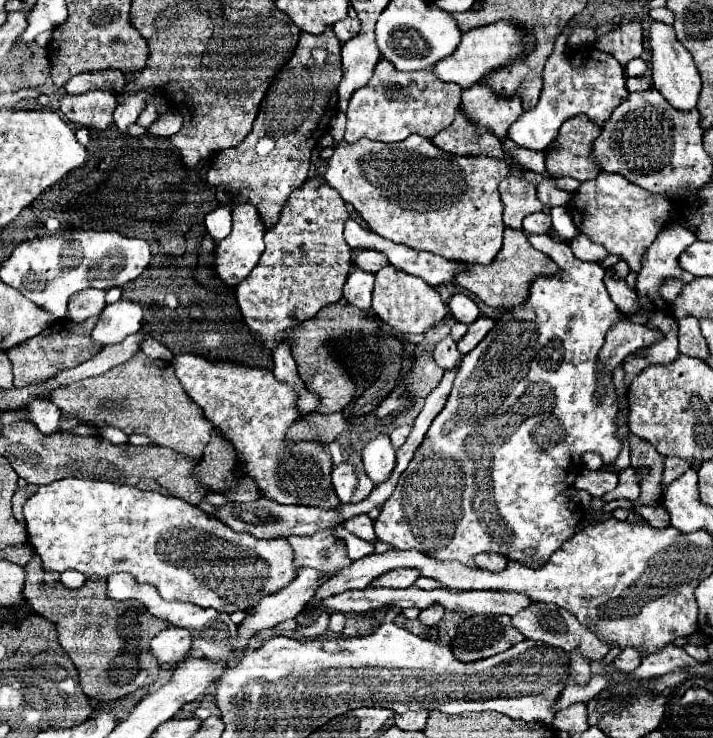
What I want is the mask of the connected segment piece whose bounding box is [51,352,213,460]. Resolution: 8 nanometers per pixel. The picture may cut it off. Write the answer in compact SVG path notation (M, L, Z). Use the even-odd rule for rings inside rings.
M137 352L125 364L119 364L95 378L85 378L83 382L59 388L51 394L51 402L61 408L65 416L79 416L81 420L97 424L111 424L123 430L127 436L143 434L155 446L171 448L193 460L201 460L203 448L209 442L209 432L213 424L205 418L203 410L187 396L179 384L173 364L165 360L153 360L143 352ZM103 400L117 400L121 406L115 410L103 410L99 404Z

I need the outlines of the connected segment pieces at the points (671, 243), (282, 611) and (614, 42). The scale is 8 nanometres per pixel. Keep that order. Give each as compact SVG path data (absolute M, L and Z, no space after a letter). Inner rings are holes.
M667 226L659 232L659 236L655 238L655 242L647 248L645 256L643 256L643 266L641 266L641 272L637 274L637 294L639 294L639 304L641 304L641 314L637 318L633 318L633 322L639 322L639 324L645 324L649 328L659 328L665 332L665 340L661 340L659 344L653 344L649 348L649 352L646 355L641 356L629 356L625 360L625 384L631 382L633 376L637 376L643 368L647 366L657 364L657 362L671 362L677 358L679 350L677 350L677 322L673 320L671 312L669 312L669 306L667 302L661 298L659 294L659 284L663 282L663 278L681 278L684 283L689 283L695 279L695 277L689 272L683 272L679 268L679 254L689 246L693 244L697 238L691 230L683 228L683 226Z
M303 568L289 586L285 586L283 590L279 590L271 596L261 598L259 604L255 604L253 608L247 610L249 616L239 626L237 650L243 652L249 638L255 636L259 630L271 628L283 620L295 618L305 608L305 604L313 598L313 594L321 582L323 580L321 580L319 572L315 572L313 568Z
M633 18L631 22L625 22L603 34L601 38L597 38L595 48L615 56L621 66L627 66L627 62L633 58L641 58L645 54L641 20Z

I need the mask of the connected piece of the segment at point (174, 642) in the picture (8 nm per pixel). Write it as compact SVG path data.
M169 626L151 640L149 650L161 664L183 660L191 650L191 634L187 632L187 628Z

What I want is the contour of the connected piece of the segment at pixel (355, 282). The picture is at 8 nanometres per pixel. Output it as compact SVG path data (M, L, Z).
M353 270L349 276L347 276L347 282L345 282L345 290L343 290L343 296L363 308L363 310L369 310L371 308L371 292L373 292L373 276L369 274L369 280L365 282L367 272L363 270Z

